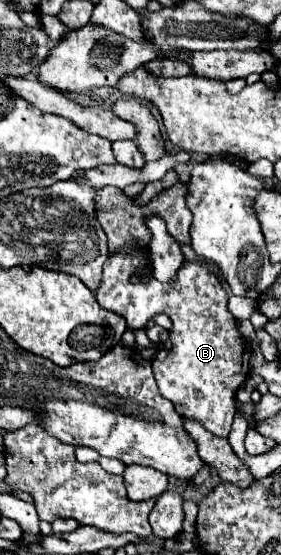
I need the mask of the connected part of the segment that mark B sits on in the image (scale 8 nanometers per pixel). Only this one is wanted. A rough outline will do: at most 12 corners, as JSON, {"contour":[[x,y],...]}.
{"contour":[[109,255],[95,291],[131,329],[160,313],[151,361],[181,417],[227,437],[249,351],[221,281],[185,261]]}

